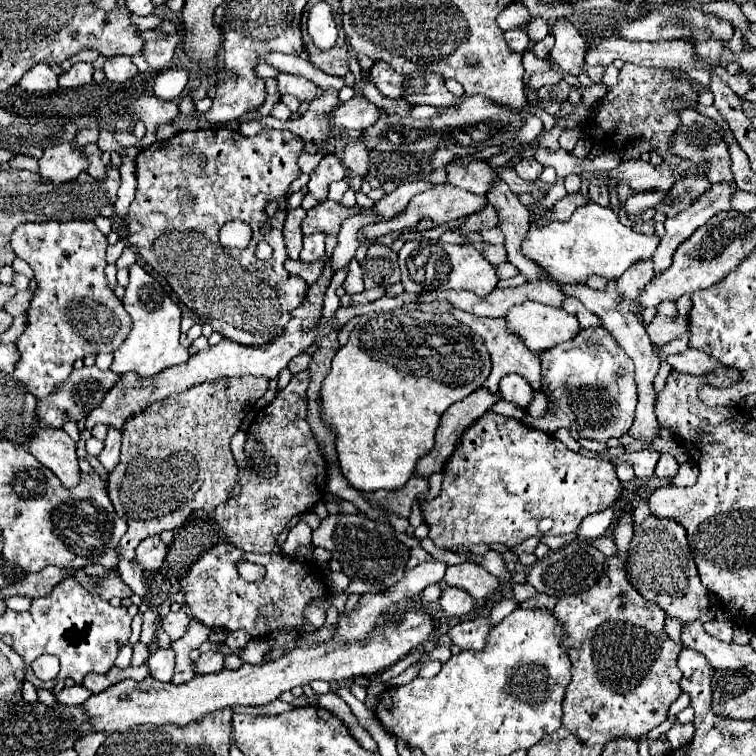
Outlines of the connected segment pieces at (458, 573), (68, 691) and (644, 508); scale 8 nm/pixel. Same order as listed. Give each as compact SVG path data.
M463 562L463 564L457 564L457 566L449 566L443 582L447 586L455 586L455 588L461 588L461 590L469 592L477 600L487 598L499 584L499 580L493 574L489 574L483 566L477 566L473 562Z
M73 686L73 688L63 688L61 692L55 694L55 698L61 702L61 704L67 704L67 706L75 706L75 704L83 704L87 698L89 698L89 690L83 688L83 686Z
M641 500L639 504L637 504L637 508L633 510L633 528L637 528L645 518L649 518L651 516L651 512L649 512L649 506L647 506L647 502L645 500Z

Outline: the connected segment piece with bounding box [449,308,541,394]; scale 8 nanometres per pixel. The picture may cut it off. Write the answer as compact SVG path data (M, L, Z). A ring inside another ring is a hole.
M451 308L449 314L453 314L461 324L469 326L475 334L479 334L479 336L485 340L485 346L487 346L487 350L489 350L489 354L491 354L491 364L493 364L489 378L483 382L483 388L485 388L485 390L489 390L491 394L498 394L499 380L501 380L505 374L511 374L511 372L515 372L515 374L523 376L525 380L529 380L529 384L531 384L535 390L541 388L539 358L537 358L533 352L529 352L529 350L525 348L525 342L521 342L521 338L517 338L517 334L511 334L511 332L509 332L509 328L505 326L505 320L503 320L503 318L481 318L481 316L473 316L473 314L467 314L467 312L457 310L457 308Z

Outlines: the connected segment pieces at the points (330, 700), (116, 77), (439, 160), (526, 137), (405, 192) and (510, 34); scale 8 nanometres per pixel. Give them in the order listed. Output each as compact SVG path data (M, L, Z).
M327 692L327 694L319 694L317 696L317 706L331 710L337 718L341 718L345 722L345 726L355 726L357 718L351 714L349 706L343 702L343 698L337 692Z
M113 56L105 60L105 68L103 68L107 80L111 82L127 82L133 76L139 74L137 66L131 62L129 56Z
M437 150L435 154L433 154L433 168L445 168L447 166L447 162L449 160L453 160L455 156L453 156L453 152L449 152L449 150Z
M533 114L533 116L523 124L523 128L519 130L517 140L519 140L519 142L533 142L533 140L539 136L539 132L541 132L541 120L539 120L539 116Z
M425 180L406 182L403 186L399 186L395 192L391 192L391 196L385 196L383 200L377 202L377 212L379 212L385 220L389 220L395 212L401 212L417 192L431 190L433 186L435 186L433 182L425 182Z
M525 28L507 30L505 32L505 40L507 40L509 48L515 50L515 52L525 52L527 46L529 46L529 36L527 36L527 30Z

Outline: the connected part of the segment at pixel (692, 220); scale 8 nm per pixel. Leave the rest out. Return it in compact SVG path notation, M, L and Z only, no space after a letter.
M721 182L721 184L713 184L713 188L709 190L709 192L705 192L705 194L701 194L701 198L697 198L685 212L679 212L677 216L673 216L673 218L667 218L665 220L665 236L661 238L661 242L659 242L659 248L655 250L655 254L653 254L653 272L655 272L655 278L657 278L657 274L663 274L663 270L667 270L669 266L671 266L671 262L673 262L673 254L675 254L675 250L677 250L677 246L681 244L681 242L685 242L699 226L703 226L709 218L713 218L717 212L729 212L731 210L731 196L733 196L733 192L735 192L735 188L731 186L731 184L727 184L727 182Z

